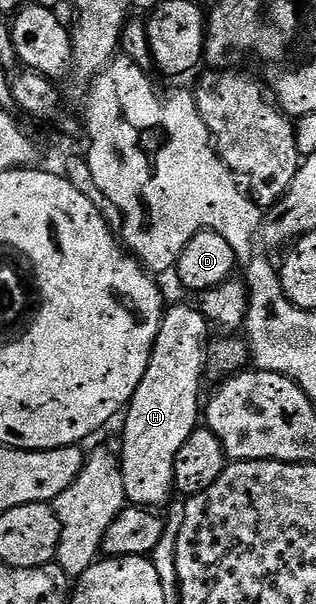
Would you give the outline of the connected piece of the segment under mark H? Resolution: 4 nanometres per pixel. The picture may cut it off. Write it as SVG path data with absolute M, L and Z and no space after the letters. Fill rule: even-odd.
M180 303L163 312L150 365L146 365L146 374L122 415L124 444L118 447L118 454L129 504L160 509L174 495L176 454L202 419L200 382L204 379L204 367L206 371L208 329L210 323L196 305L187 307Z

